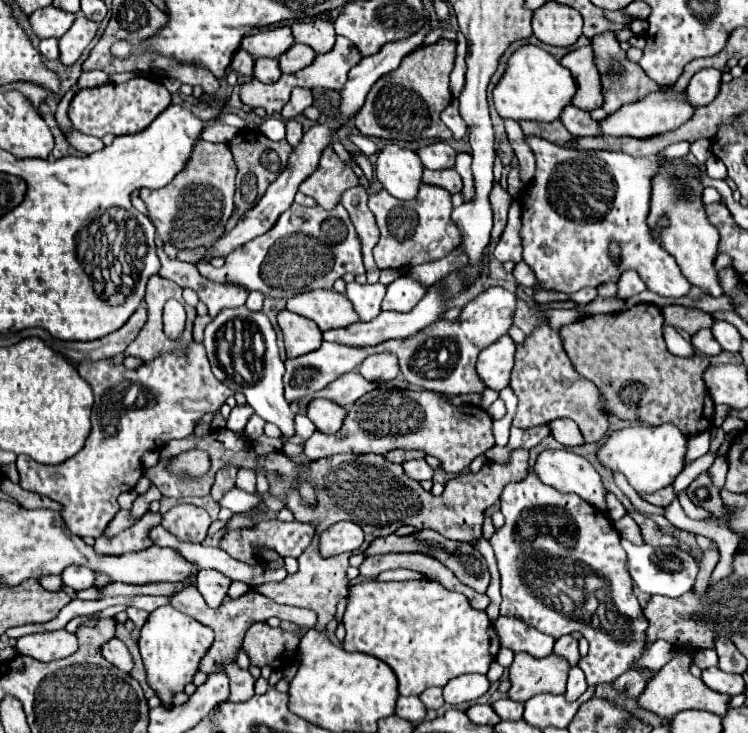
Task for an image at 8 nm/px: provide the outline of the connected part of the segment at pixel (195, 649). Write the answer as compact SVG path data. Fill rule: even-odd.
M172 605L158 607L150 613L148 621L144 623L140 631L140 655L146 669L148 685L154 689L154 693L160 697L162 707L172 707L172 697L188 683L192 683L202 657L208 653L210 645L214 641L214 631L202 623L198 623L194 617L188 617L180 611L174 611Z

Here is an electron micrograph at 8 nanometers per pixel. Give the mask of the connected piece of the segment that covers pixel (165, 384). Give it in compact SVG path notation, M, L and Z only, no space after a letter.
M196 341L188 347L166 351L142 363L136 371L126 369L124 363L100 359L78 363L78 373L92 385L96 395L92 435L86 439L86 447L58 467L34 463L26 455L20 455L16 465L22 489L60 503L66 527L78 537L90 535L96 539L120 511L118 495L132 491L142 477L144 467L140 457L146 451L160 451L170 439L182 439L193 433L194 424L203 415L215 413L234 391L212 375L204 345Z

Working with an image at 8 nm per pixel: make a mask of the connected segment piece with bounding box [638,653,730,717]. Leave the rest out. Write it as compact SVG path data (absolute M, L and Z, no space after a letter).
M676 653L674 659L668 661L656 673L656 677L646 685L644 693L638 697L640 705L648 711L654 711L654 713L662 715L662 717L674 717L676 713L686 711L686 709L704 709L704 711L710 711L710 713L716 713L716 715L724 717L726 711L728 711L730 695L720 695L718 691L712 691L710 687L706 687L700 677L694 677L690 673L690 665L692 665L692 659L688 655Z

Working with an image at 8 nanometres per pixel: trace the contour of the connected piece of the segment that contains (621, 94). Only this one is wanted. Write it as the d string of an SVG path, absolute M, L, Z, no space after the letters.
M612 33L610 35L598 35L598 39L594 39L594 43L592 43L592 49L594 49L594 63L600 71L602 87L604 87L604 105L602 105L602 109L608 115L618 111L626 103L640 101L648 93L664 89L664 87L658 87L656 83L650 83L650 79L646 79L646 73L642 69L638 69L638 63L632 63L632 61L626 59L626 53L620 49L620 43L614 39Z

